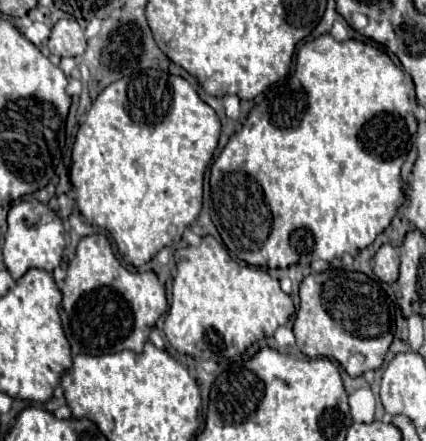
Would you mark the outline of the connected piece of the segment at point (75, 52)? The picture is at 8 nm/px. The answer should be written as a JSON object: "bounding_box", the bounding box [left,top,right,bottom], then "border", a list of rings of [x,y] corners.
{"bounding_box":[48,19,86,59],"border":[[[60,19],[52,27],[48,49],[50,49],[50,55],[54,59],[60,59],[60,57],[82,57],[84,51],[86,51],[84,29],[74,19]]]}

